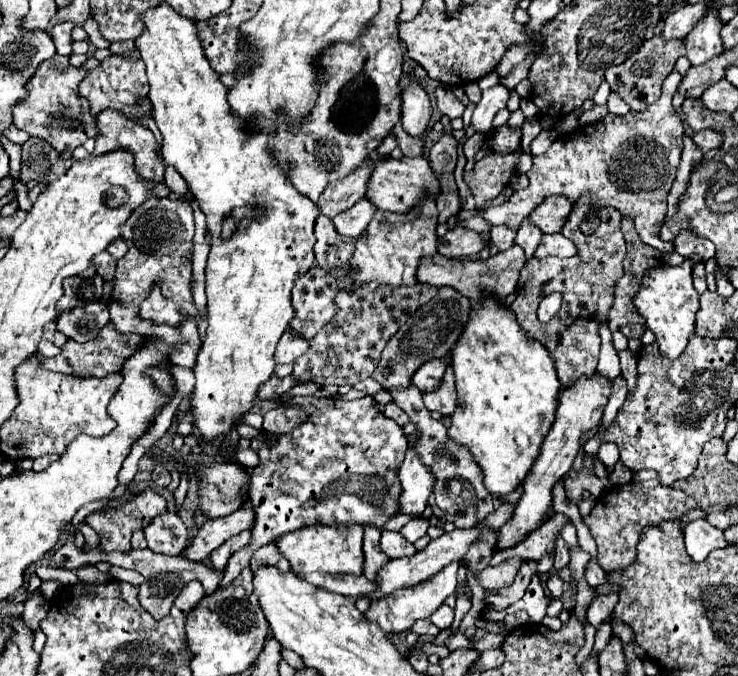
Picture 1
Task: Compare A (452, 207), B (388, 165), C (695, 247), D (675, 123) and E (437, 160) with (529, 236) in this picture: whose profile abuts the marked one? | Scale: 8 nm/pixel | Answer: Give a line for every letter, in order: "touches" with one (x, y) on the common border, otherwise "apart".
A: apart
B: apart
C: apart
D: touches (521, 221)
E: apart

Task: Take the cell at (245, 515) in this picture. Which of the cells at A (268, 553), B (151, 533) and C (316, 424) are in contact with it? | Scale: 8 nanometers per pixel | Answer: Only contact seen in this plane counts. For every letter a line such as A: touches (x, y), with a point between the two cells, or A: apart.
A: apart
B: touches (186, 547)
C: touches (254, 513)

